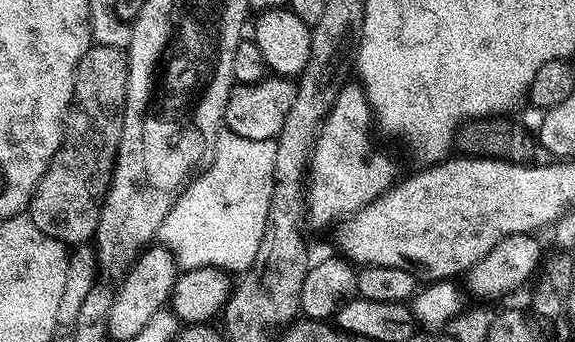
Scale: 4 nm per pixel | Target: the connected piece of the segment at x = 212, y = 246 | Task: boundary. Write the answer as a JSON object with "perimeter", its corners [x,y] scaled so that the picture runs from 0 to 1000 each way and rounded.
{"perimeter":[[[388,380],[381,392],[372,412],[369,462],[362,485],[343,520],[325,535],[323,556],[299,599],[292,635],[285,635],[282,667],[273,681],[280,719],[292,725],[303,743],[303,757],[317,792],[350,781],[381,781],[384,792],[402,798],[430,792],[459,693],[459,670],[466,646],[466,599],[477,550],[478,482],[478,409],[431,412],[424,401],[405,395],[397,380]]]}

